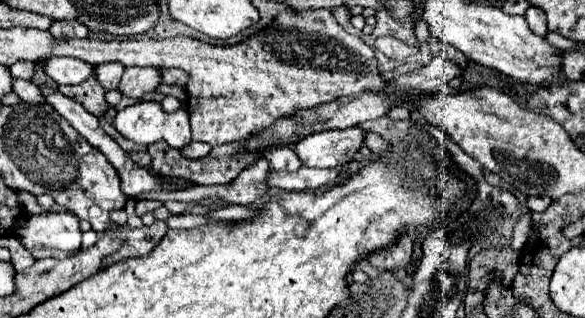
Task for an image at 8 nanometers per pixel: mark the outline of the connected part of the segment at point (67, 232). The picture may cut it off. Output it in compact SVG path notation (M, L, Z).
M44 212L38 216L24 216L16 222L16 234L24 238L24 246L34 258L52 258L52 252L68 252L74 256L80 250L82 230L72 212Z

